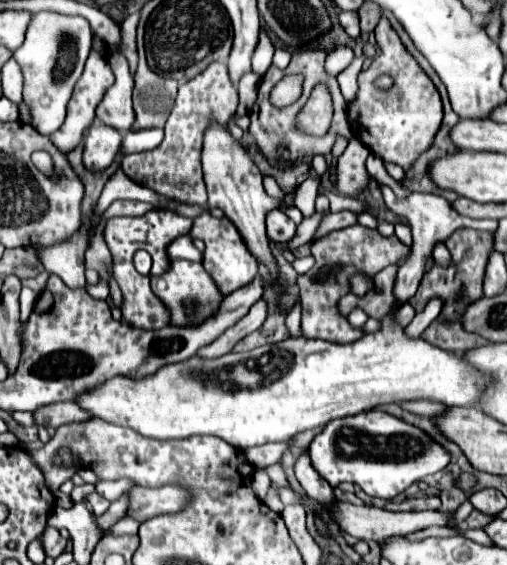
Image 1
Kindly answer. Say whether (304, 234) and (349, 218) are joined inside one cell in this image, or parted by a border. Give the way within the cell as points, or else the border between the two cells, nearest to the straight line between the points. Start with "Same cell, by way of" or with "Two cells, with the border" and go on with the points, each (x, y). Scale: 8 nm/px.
Two cells, with the border (314, 238), (315, 233), (317, 233), (318, 228), (321, 226), (322, 220), (329, 213)

